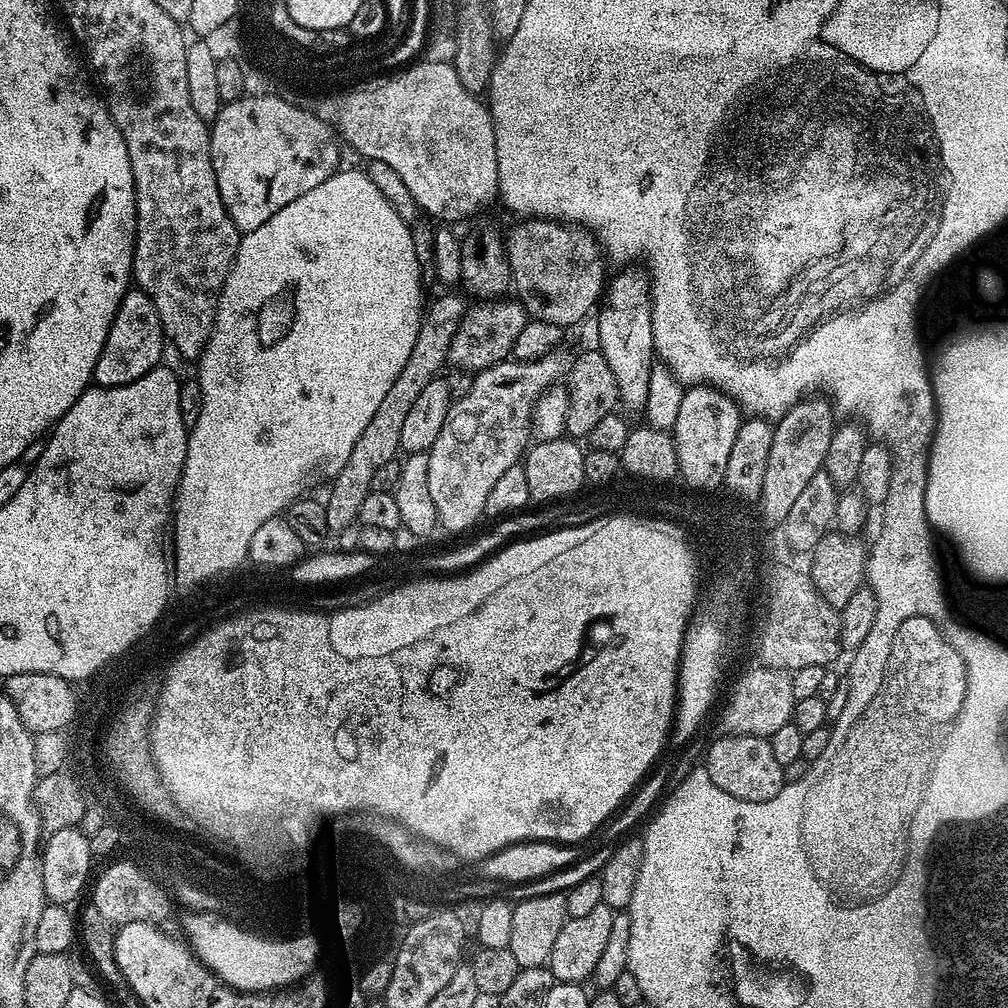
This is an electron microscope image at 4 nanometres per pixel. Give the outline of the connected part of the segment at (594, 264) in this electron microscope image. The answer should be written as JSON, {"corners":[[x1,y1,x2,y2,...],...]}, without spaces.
{"corners":[[532,218,527,222,520,222,512,232,512,241,506,244,508,266,512,270,511,287,514,292,516,288,515,295,532,320,545,320,561,326,576,324,592,307,595,309,601,299,605,280,604,272,600,269,600,260,586,241,580,240,576,244,572,232,573,229,563,223,553,222,547,218]]}

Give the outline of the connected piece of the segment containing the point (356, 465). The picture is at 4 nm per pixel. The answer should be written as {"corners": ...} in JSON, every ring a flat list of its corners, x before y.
{"corners":[[448,290,445,296,440,296,432,305,427,305,426,315,423,317,420,333,414,342,414,350,406,362,406,366,398,374,394,386,386,394,382,406,370,418,366,430,358,438,358,442,352,447,352,452,343,461,344,469,336,476,332,484,332,493,328,496,328,504,323,505,328,523,329,533,344,532,353,523,357,523,362,502,373,491,374,478,381,475,384,467,395,458,396,452,401,451,400,439,402,438,402,422,406,422,406,414,418,394,431,382,441,375,440,367,445,367,448,359,448,350,454,334,460,328,461,320,465,319,464,300,455,296,455,291]]}

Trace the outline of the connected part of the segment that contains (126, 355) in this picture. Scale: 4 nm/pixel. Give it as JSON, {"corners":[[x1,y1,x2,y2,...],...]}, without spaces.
{"corners":[[139,290,129,291,120,311,116,313,108,341,105,342,104,350,96,363,95,383,100,383,98,385,101,389,107,389,121,388,141,380,149,372,161,367,164,344,166,345,164,327,160,325,151,298]]}

